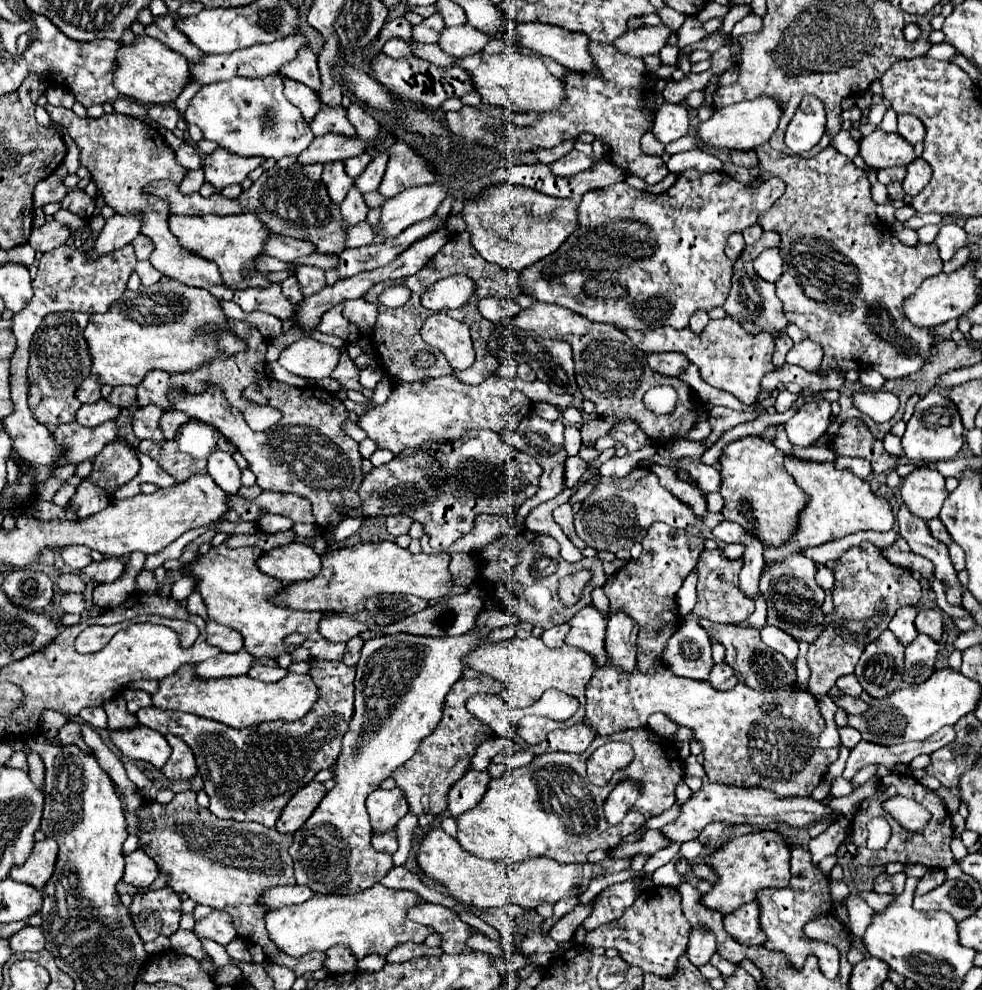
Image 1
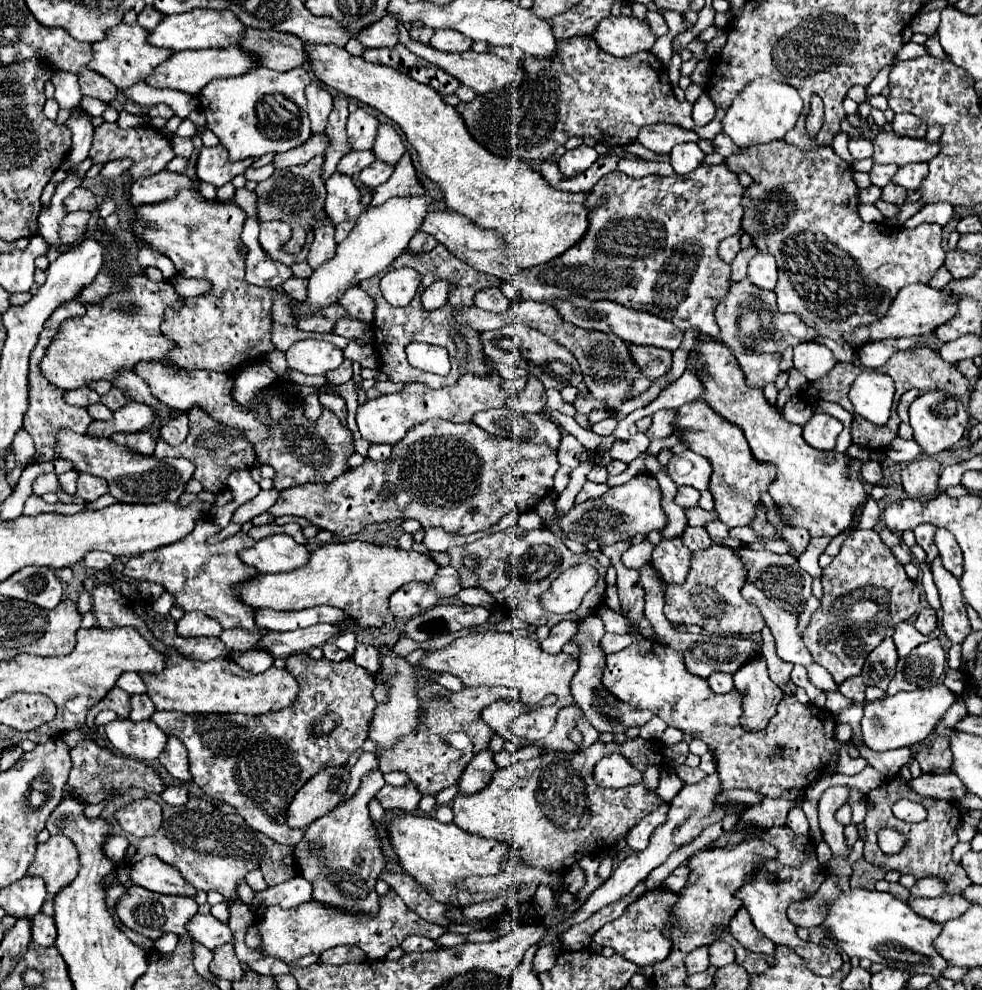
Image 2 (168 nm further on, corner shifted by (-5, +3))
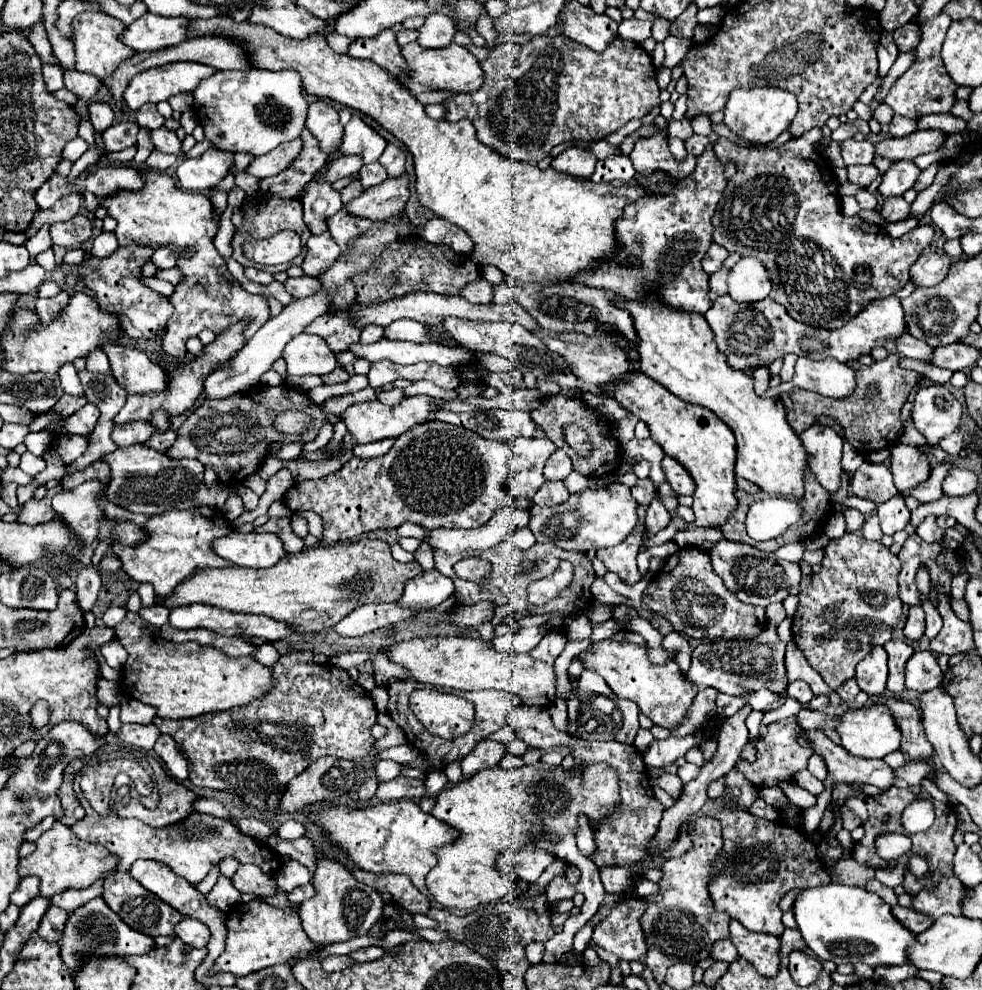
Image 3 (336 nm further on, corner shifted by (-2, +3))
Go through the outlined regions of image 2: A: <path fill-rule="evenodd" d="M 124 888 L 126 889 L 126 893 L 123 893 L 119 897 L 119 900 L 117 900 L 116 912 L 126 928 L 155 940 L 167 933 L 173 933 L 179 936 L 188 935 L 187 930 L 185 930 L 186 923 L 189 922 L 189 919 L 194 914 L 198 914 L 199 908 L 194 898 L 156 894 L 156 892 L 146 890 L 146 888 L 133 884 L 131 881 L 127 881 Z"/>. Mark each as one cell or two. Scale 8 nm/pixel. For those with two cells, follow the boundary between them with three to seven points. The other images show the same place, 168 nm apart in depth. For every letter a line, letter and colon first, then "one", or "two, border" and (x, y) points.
A: one

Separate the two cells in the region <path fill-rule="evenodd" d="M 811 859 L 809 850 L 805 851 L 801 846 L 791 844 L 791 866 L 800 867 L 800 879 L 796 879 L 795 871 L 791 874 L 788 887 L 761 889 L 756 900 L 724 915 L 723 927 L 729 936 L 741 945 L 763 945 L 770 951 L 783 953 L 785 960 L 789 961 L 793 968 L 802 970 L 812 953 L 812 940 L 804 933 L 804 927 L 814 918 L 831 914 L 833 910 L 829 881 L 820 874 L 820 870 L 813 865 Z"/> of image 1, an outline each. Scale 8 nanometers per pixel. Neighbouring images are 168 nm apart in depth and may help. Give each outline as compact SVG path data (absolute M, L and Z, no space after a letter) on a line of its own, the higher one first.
M791 844L791 866L800 867L800 879L796 879L795 871L791 874L788 887L761 889L756 896L760 904L760 925L767 936L763 946L770 951L783 953L785 960L797 970L804 968L808 956L812 953L812 940L804 933L804 927L814 918L831 914L833 910L829 881L820 874L811 859L809 850L805 851L801 846Z
M758 900L742 905L723 918L723 927L729 936L741 945L763 945L767 939L760 925L760 904Z

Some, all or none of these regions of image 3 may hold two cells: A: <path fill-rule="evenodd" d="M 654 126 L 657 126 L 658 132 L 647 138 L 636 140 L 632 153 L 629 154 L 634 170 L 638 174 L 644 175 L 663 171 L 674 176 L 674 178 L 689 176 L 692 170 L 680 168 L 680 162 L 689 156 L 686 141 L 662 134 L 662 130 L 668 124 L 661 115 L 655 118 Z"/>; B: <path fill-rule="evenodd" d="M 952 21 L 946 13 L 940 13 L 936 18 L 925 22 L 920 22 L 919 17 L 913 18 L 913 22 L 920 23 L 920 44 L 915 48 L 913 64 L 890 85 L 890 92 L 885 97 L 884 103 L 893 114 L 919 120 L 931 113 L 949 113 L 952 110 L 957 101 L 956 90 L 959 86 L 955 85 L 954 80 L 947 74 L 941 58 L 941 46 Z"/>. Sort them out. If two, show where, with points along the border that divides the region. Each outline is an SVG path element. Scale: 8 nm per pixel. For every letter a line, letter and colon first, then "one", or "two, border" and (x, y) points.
A: two, border (668, 137), (669, 149), (679, 162)
B: one

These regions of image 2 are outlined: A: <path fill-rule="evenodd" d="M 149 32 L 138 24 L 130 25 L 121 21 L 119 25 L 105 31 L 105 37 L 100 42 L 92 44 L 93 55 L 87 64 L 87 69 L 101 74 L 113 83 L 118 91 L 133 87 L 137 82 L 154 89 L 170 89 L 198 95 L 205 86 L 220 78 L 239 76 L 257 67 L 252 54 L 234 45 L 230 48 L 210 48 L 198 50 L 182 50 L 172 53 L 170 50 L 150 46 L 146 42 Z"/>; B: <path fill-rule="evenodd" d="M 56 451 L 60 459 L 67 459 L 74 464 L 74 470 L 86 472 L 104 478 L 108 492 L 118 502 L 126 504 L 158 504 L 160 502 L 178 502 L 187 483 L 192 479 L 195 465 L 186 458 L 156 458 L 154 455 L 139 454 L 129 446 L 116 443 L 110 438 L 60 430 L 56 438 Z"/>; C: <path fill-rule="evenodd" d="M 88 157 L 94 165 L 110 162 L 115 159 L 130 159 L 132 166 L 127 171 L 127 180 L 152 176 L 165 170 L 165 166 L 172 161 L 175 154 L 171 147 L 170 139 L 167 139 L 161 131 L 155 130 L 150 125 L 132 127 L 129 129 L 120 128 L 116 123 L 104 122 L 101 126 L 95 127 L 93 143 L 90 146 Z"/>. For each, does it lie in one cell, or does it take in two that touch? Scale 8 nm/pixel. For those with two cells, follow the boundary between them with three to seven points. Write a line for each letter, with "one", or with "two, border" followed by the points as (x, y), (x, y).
A: two, border (172, 54), (159, 63), (144, 80)
B: one
C: one

